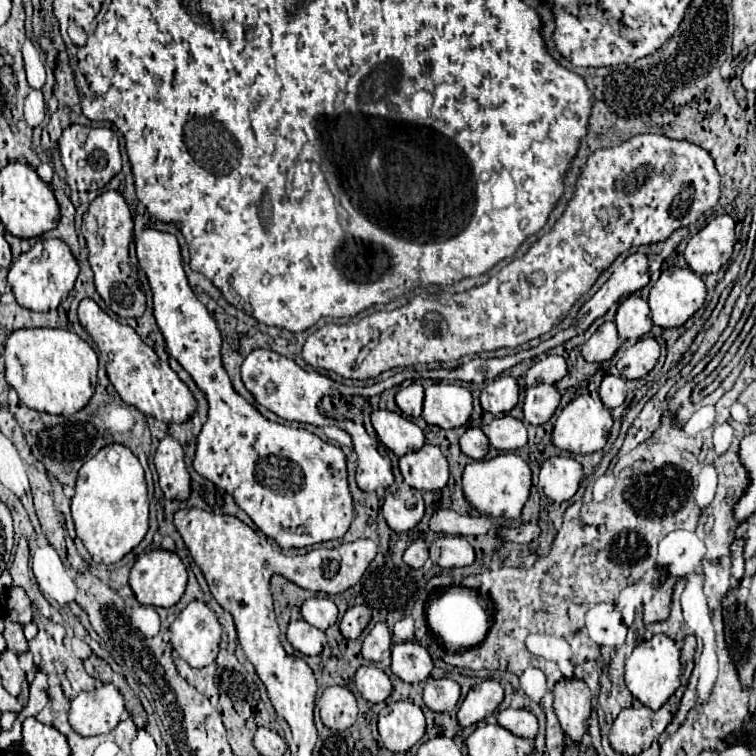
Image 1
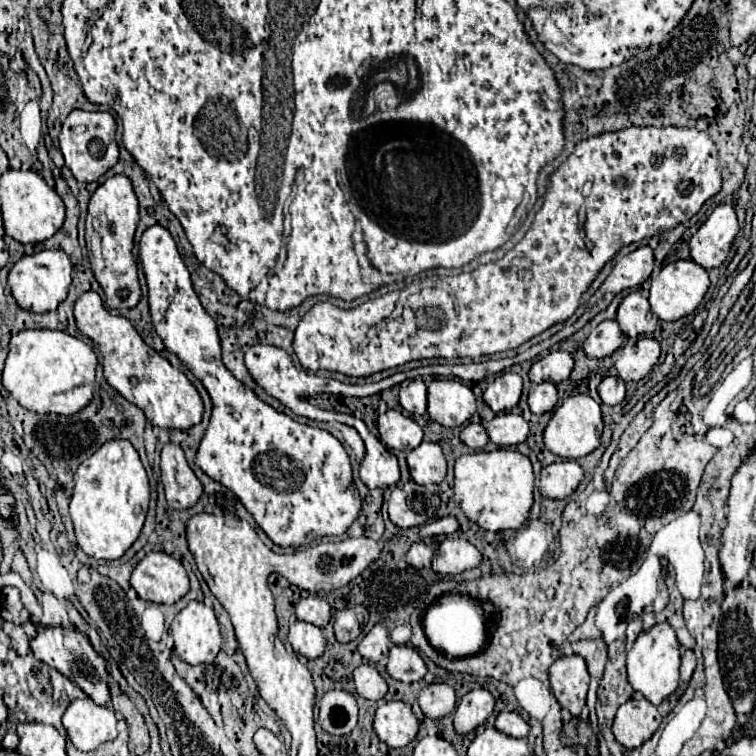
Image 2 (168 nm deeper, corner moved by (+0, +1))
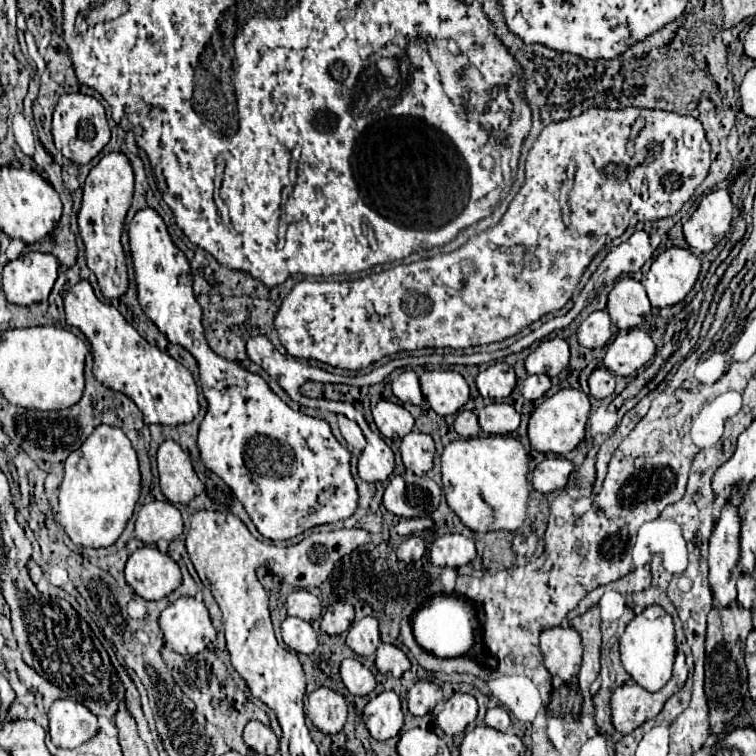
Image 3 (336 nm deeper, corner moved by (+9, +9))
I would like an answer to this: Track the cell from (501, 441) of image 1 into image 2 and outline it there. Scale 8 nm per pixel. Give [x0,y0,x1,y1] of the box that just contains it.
[484,413,528,447]

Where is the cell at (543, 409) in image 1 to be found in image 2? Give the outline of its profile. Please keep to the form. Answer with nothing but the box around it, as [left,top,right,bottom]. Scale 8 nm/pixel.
[528,383,558,415]

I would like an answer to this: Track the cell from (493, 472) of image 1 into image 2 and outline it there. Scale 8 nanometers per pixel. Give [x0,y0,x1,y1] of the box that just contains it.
[454,449,534,531]

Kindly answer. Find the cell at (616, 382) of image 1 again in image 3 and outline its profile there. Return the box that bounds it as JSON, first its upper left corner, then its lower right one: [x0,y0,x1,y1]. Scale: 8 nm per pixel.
[589,369,615,399]

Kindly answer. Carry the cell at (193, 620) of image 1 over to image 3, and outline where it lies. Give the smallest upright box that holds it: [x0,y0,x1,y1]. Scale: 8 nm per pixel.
[159,597,215,655]

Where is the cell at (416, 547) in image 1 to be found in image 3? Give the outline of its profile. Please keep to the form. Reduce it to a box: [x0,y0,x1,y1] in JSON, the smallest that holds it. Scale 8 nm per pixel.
[397,535,425,563]

